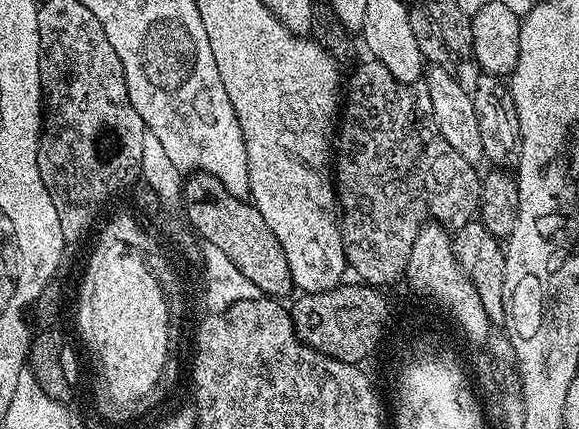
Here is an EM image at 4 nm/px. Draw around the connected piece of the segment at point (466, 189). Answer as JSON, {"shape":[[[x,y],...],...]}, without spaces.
{"shape":[[[360,61],[350,71],[351,79],[345,82],[337,153],[333,158],[333,181],[348,267],[353,274],[355,270],[360,283],[387,288],[390,282],[399,282],[404,277],[413,242],[423,226],[434,220],[448,231],[457,232],[478,215],[481,174],[441,136],[426,81],[402,82],[385,64],[366,61]]]}

